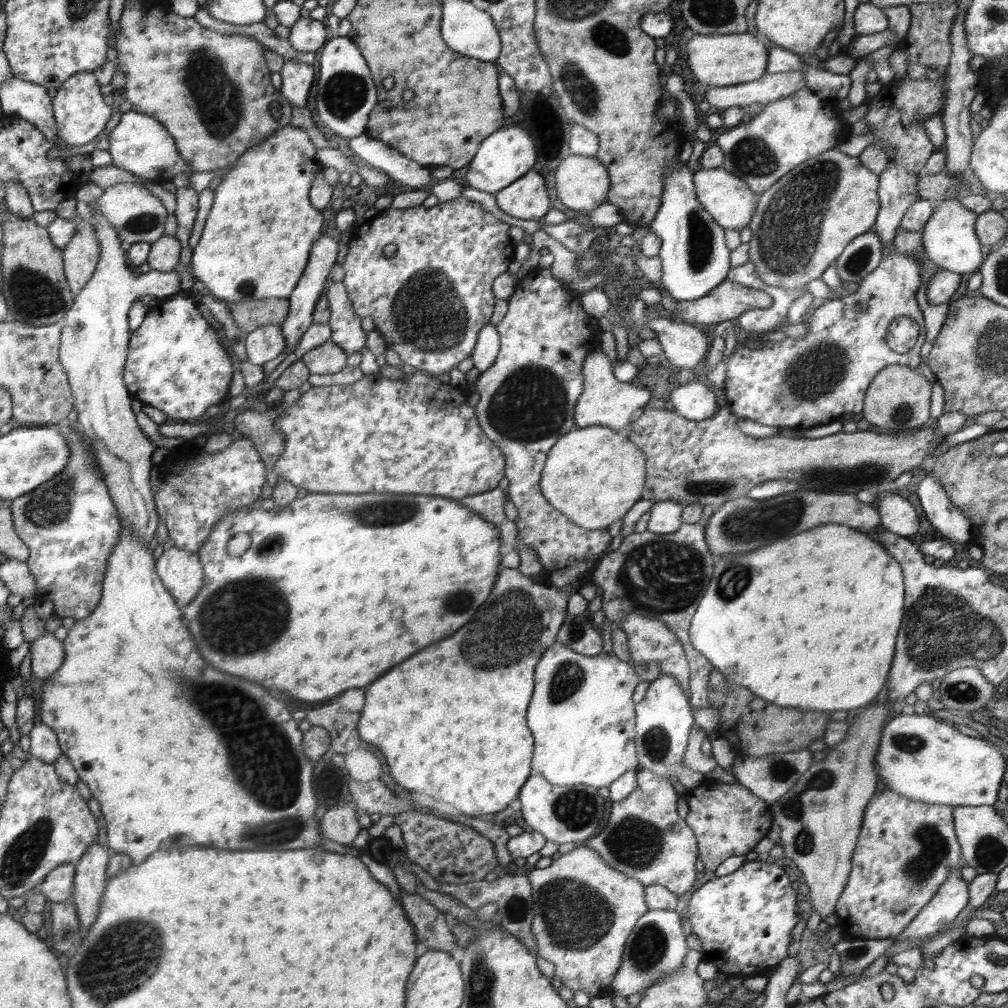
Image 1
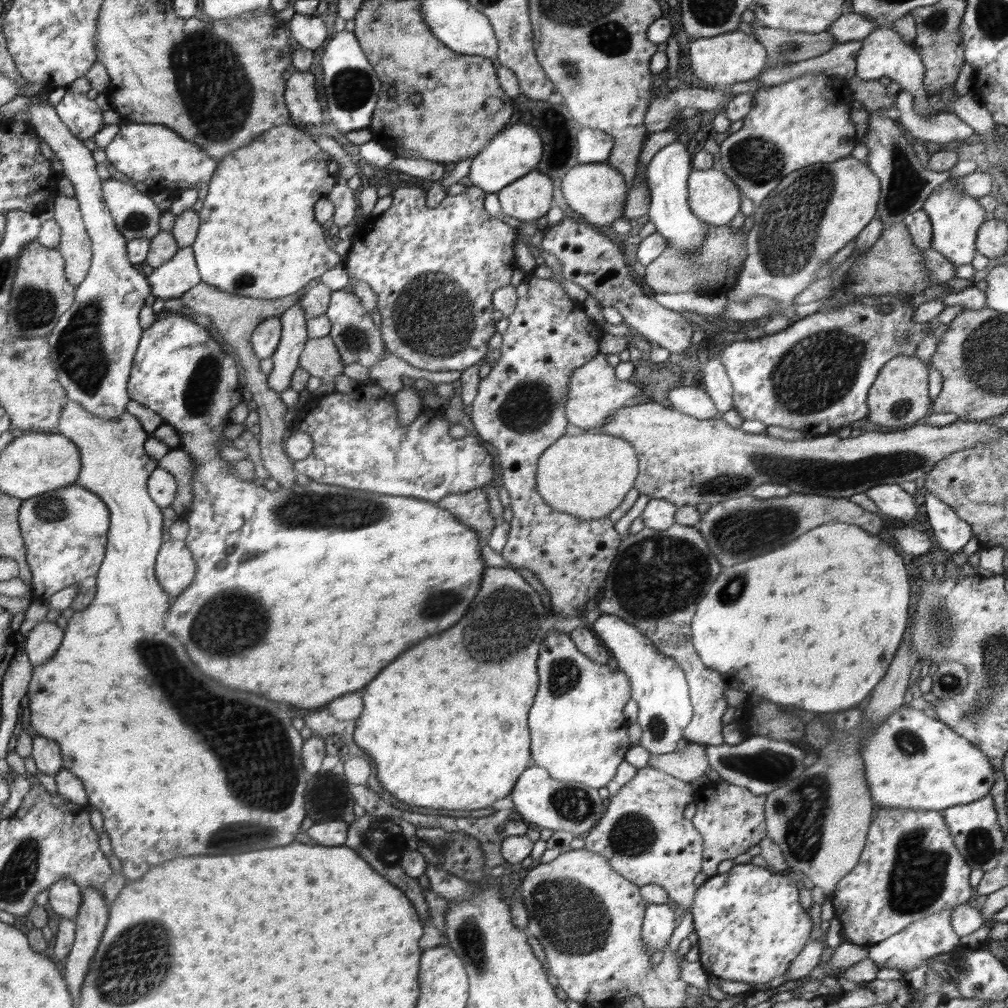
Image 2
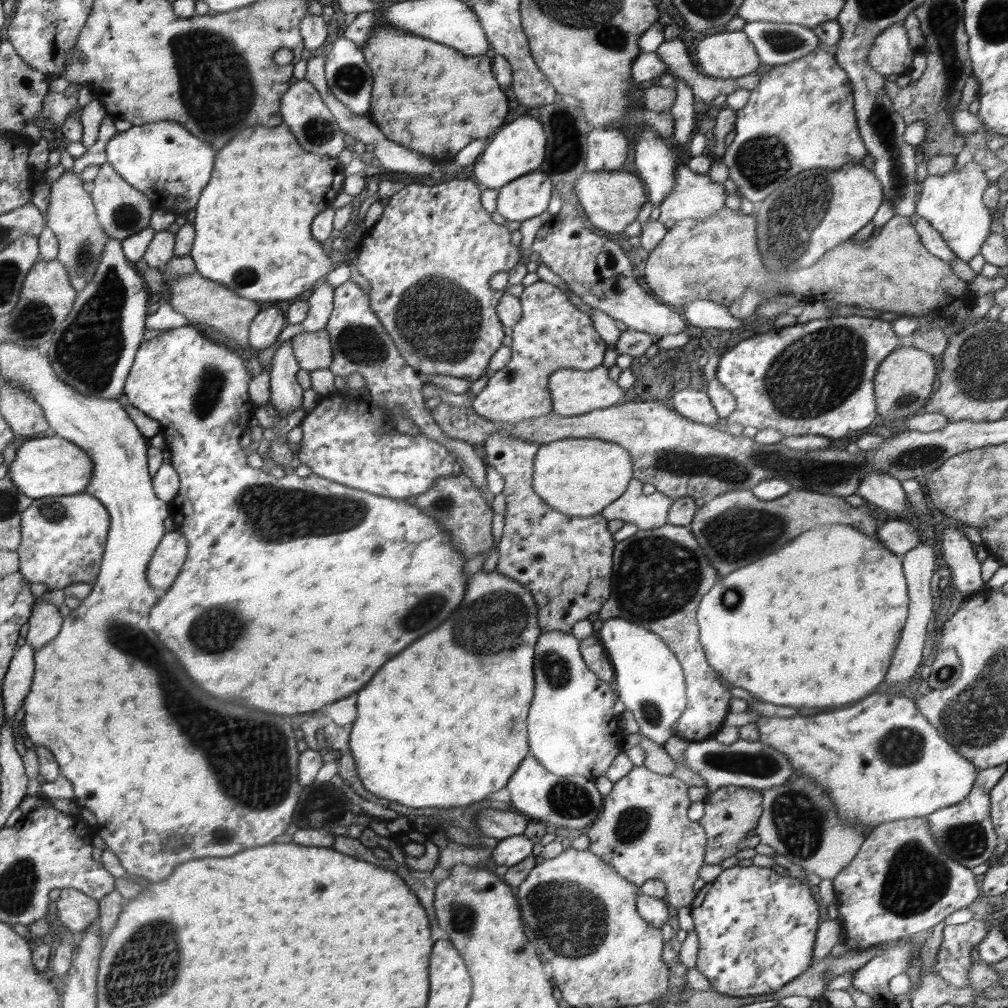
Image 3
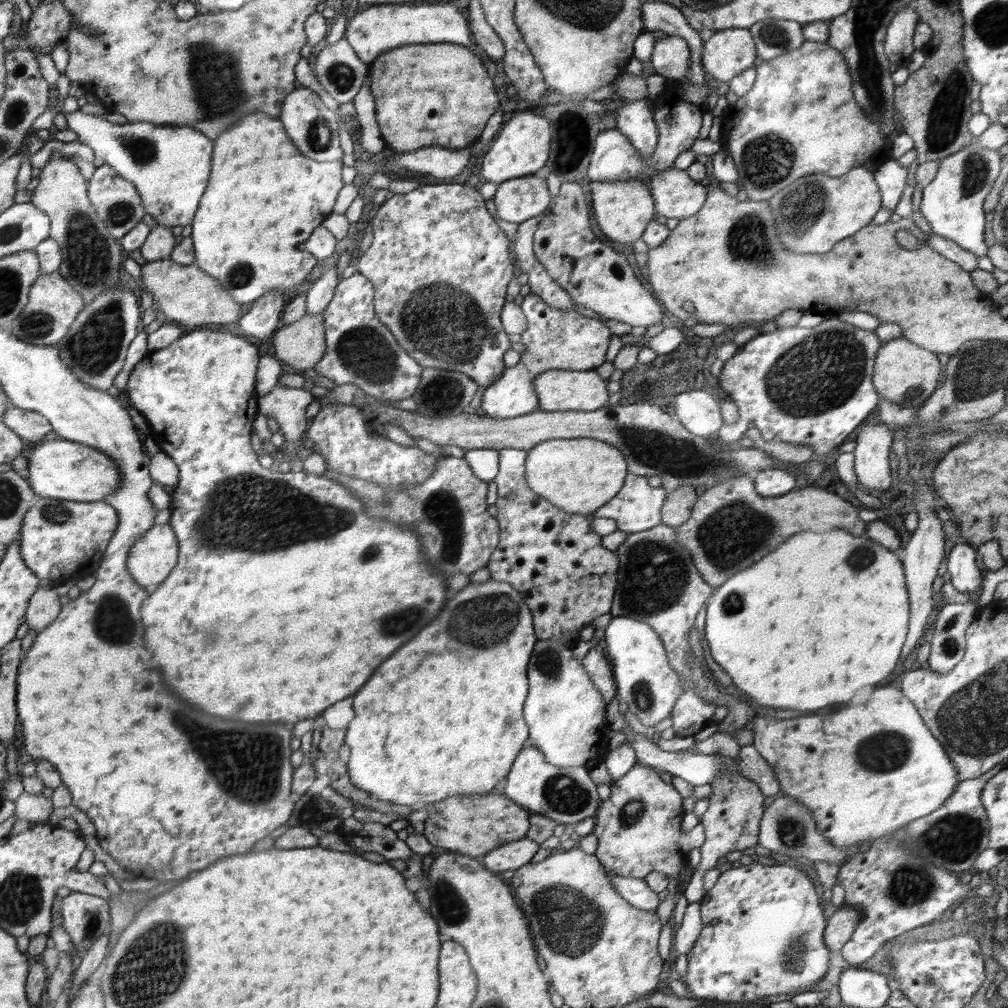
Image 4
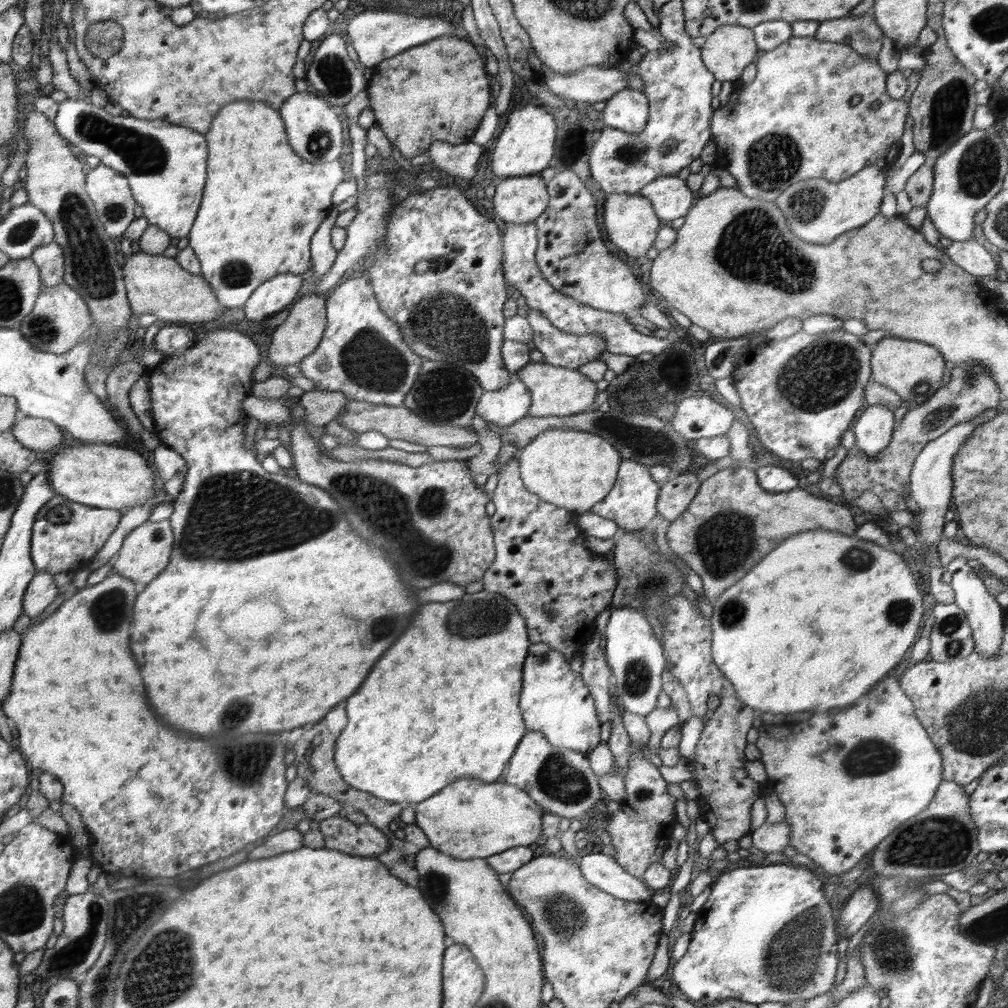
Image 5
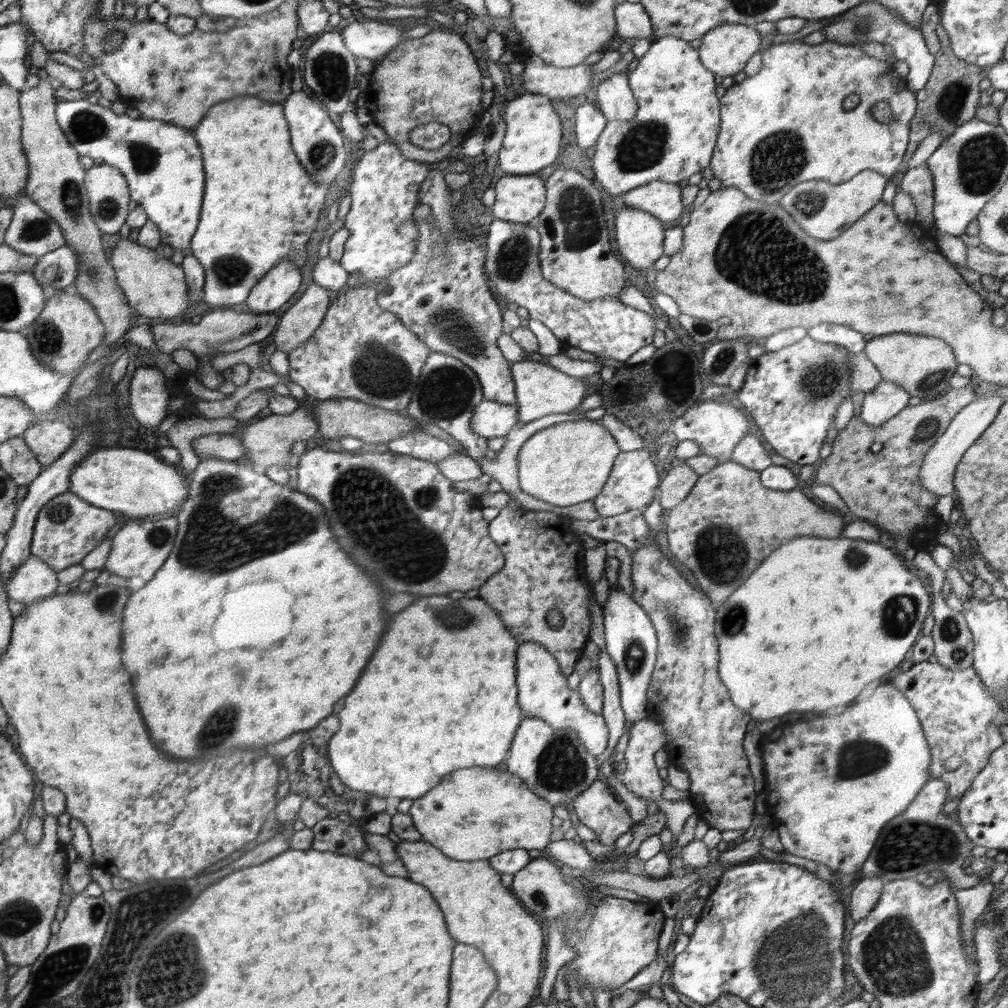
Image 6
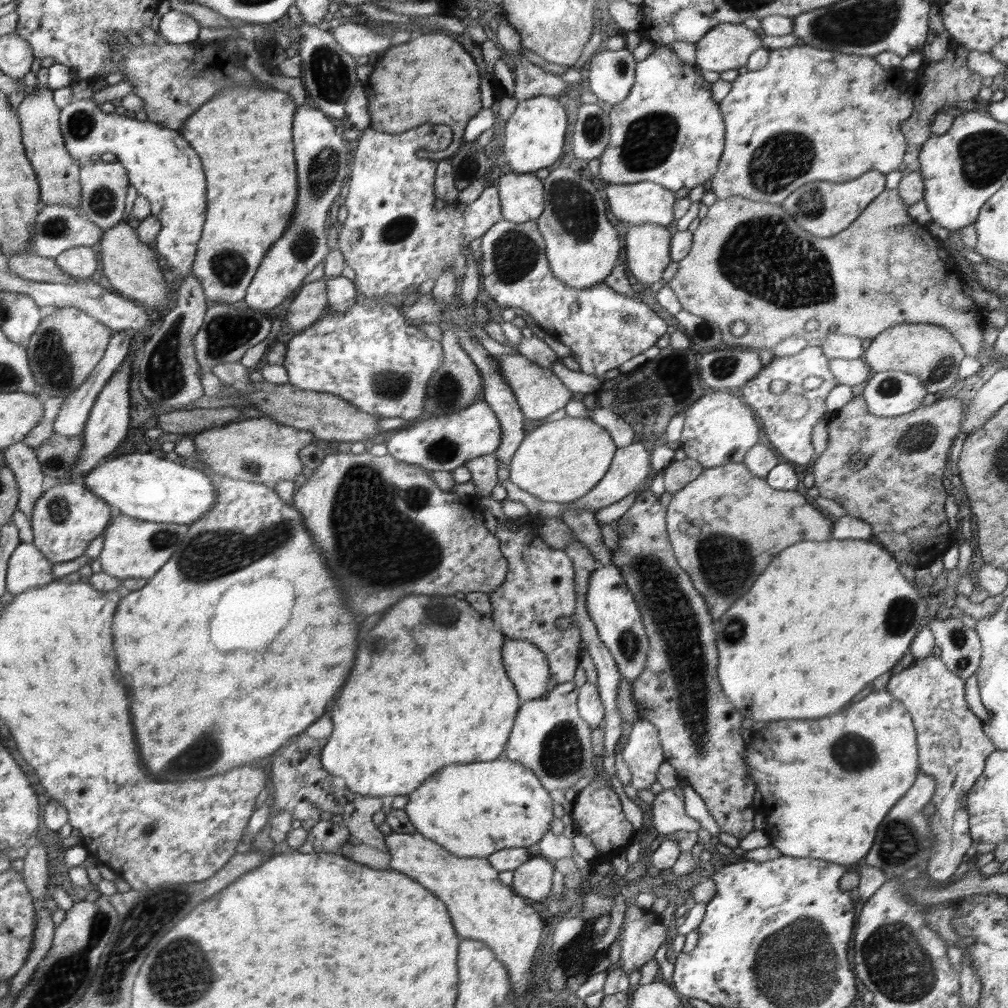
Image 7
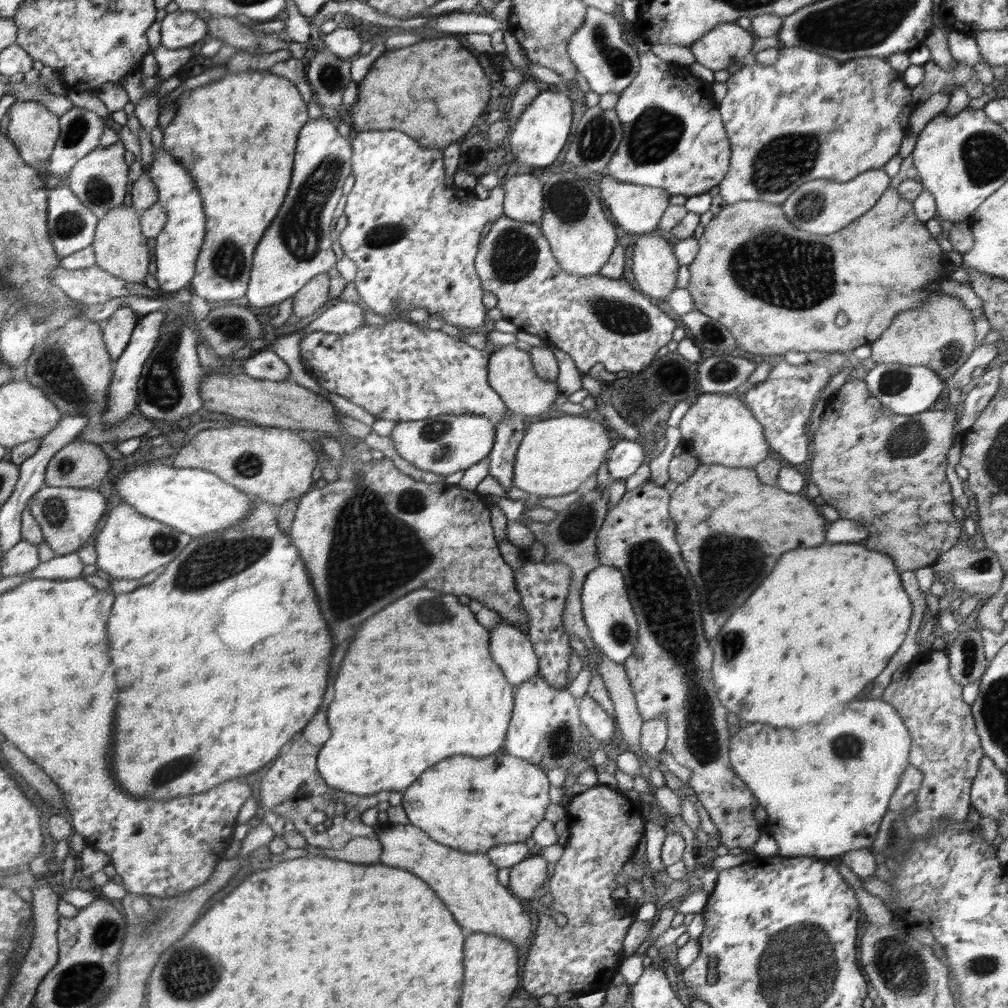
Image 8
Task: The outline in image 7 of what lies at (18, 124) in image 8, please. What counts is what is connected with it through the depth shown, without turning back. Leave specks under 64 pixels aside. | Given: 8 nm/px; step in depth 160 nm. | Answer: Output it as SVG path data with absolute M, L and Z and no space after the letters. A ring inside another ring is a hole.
M47 85L24 97L17 108L25 141L25 154L28 156L41 188L41 203L45 205L68 205L80 210L82 203L80 170L83 161L70 156L63 134L58 128L60 108L53 101L53 90Z

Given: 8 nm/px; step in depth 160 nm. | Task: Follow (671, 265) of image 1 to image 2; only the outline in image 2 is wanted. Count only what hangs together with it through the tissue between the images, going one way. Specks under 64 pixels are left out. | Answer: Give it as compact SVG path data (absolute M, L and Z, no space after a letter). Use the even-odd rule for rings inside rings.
M674 142L658 150L645 170L647 186L651 195L650 208L647 214L649 221L655 224L656 232L659 232L667 240L668 245L678 247L685 253L690 253L690 256L701 249L708 226L688 206L687 180L693 169L691 158L692 155L687 152L684 144Z

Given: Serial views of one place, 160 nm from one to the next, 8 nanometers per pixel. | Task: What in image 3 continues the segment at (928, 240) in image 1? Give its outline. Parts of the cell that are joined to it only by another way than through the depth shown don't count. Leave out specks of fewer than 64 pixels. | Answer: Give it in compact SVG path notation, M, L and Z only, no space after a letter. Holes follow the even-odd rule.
M989 161L969 162L960 169L952 169L943 175L928 174L922 183L922 192L915 205L915 213L927 220L947 242L956 259L968 263L980 253L992 226L991 209L984 205L982 196L989 187L982 165Z

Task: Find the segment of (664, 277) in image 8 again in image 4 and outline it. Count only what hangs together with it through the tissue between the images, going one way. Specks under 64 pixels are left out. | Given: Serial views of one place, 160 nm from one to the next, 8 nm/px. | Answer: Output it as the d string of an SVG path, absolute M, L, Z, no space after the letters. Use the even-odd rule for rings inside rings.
M636 178L612 183L592 181L590 189L594 214L603 234L613 242L629 245L644 237L651 220L656 218L655 201L646 181Z

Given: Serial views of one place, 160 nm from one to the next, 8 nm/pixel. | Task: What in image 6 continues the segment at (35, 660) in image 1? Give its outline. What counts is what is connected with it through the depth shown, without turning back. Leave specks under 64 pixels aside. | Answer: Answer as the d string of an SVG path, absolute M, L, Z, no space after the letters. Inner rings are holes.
M30 556L5 584L7 598L30 606L56 592L57 572L37 556Z

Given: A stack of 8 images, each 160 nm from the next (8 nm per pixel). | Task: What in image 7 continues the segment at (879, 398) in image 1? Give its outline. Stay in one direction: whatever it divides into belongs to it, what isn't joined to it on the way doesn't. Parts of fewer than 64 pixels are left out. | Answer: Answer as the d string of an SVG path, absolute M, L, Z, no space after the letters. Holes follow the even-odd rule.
M902 323L871 339L862 359L876 372L901 370L913 374L922 381L928 394L944 395L948 388L957 389L957 374L965 355L962 345L947 328L928 323Z

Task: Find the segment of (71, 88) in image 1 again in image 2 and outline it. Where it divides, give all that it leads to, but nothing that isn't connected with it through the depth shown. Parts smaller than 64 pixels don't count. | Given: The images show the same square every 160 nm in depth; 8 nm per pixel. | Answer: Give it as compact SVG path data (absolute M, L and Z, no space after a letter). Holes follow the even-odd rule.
M66 88L66 94L56 104L55 111L75 138L86 140L102 130L102 110L94 100L86 98L86 93L72 93Z

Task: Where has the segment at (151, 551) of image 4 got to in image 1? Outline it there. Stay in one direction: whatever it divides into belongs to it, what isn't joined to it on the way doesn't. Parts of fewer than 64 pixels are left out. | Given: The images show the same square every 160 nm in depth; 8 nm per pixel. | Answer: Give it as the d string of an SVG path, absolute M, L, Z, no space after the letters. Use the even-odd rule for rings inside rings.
M174 545L158 558L157 573L182 609L197 598L205 584L204 566L199 555Z

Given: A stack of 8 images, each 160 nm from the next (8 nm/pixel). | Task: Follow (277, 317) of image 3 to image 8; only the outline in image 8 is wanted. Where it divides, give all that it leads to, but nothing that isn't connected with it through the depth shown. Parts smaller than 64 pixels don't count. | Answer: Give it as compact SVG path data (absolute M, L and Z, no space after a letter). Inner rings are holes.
M310 119L298 138L298 170L294 170L294 186L290 186L290 198L286 198L286 206L282 206L282 214L278 214L278 222L270 226L270 234L266 234L266 242L256 245L250 282L247 286L246 298L251 307L272 306L300 292L314 277L322 272L332 271L336 267L336 256L330 248L330 232L332 218L338 200L342 198L342 186L346 176L350 174L350 142L336 132L336 128L328 120Z

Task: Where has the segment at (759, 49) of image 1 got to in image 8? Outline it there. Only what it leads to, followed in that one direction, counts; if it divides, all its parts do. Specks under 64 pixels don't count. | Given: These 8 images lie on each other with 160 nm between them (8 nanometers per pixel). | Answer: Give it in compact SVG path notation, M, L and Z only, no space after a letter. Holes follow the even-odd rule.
M722 23L709 30L689 48L695 62L712 71L733 70L748 61L756 37L734 23Z

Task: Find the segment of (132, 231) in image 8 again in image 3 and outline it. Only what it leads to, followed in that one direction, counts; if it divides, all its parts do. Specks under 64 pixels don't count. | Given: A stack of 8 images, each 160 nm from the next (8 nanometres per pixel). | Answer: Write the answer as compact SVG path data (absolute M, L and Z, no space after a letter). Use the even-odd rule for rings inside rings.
M197 272L182 275L167 282L170 290L169 305L180 314L183 314L192 325L207 325L214 328L225 336L235 345L242 346L249 352L249 326L253 318L261 312L260 306L248 298L234 294L229 287L214 282L209 278L203 277Z

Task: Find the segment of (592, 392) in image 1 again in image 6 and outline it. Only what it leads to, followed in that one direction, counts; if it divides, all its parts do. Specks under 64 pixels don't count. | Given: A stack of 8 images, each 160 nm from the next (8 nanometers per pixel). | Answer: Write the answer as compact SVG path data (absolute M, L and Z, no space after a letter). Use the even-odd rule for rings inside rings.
M524 359L512 363L513 381L516 383L518 422L528 423L550 414L570 413L576 410L587 396L587 386L582 379L564 374L553 366Z

